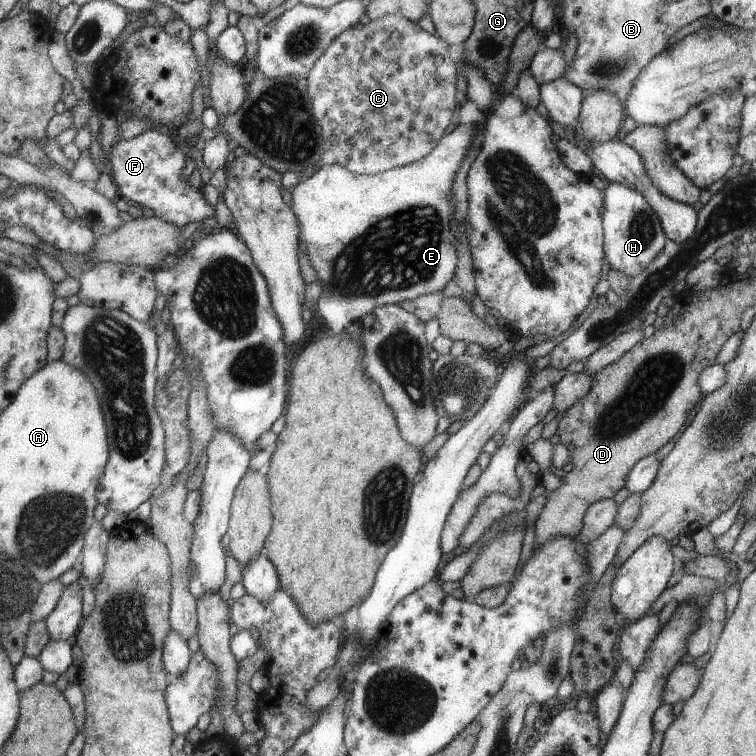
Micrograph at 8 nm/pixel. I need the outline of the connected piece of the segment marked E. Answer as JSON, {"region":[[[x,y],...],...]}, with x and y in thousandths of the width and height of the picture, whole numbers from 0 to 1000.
{"region":[[[611,164],[603,167],[597,175],[593,175],[579,185],[574,196],[570,197],[558,210],[545,216],[516,222],[515,225],[496,229],[495,231],[475,231],[454,222],[454,218],[439,216],[437,218],[417,220],[411,234],[396,241],[382,254],[382,269],[389,275],[390,286],[396,290],[397,317],[406,331],[410,349],[419,364],[418,372],[426,373],[427,382],[425,390],[417,402],[418,413],[430,423],[437,442],[450,442],[452,437],[463,427],[478,422],[480,417],[495,410],[504,403],[526,402],[530,397],[546,397],[553,392],[575,386],[586,382],[595,368],[601,365],[602,356],[602,327],[599,325],[599,307],[594,302],[597,296],[597,280],[599,280],[599,267],[594,265],[597,259],[597,243],[601,243],[603,229],[607,228],[608,218],[623,196],[624,187],[630,180],[627,175],[628,164]]]}

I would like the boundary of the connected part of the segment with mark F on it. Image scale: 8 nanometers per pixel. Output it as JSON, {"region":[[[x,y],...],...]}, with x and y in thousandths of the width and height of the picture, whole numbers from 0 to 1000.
{"region":[[[196,171],[172,184],[155,185],[144,197],[140,220],[155,251],[155,261],[185,275],[200,275],[205,287],[245,299],[280,280],[265,258],[265,251],[253,249],[247,238],[237,235],[245,209],[221,177]]]}

